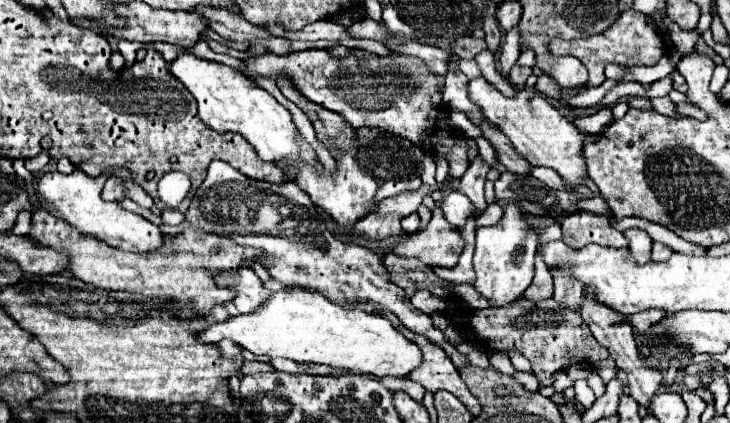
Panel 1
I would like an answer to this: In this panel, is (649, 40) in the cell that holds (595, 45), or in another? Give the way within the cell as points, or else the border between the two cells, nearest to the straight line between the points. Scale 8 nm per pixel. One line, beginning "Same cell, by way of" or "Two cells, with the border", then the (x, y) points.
Same cell, by way of (622, 49)

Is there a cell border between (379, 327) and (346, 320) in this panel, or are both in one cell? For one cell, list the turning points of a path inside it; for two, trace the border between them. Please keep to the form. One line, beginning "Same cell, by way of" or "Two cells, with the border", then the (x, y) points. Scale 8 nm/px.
Same cell, by way of (362, 322)

